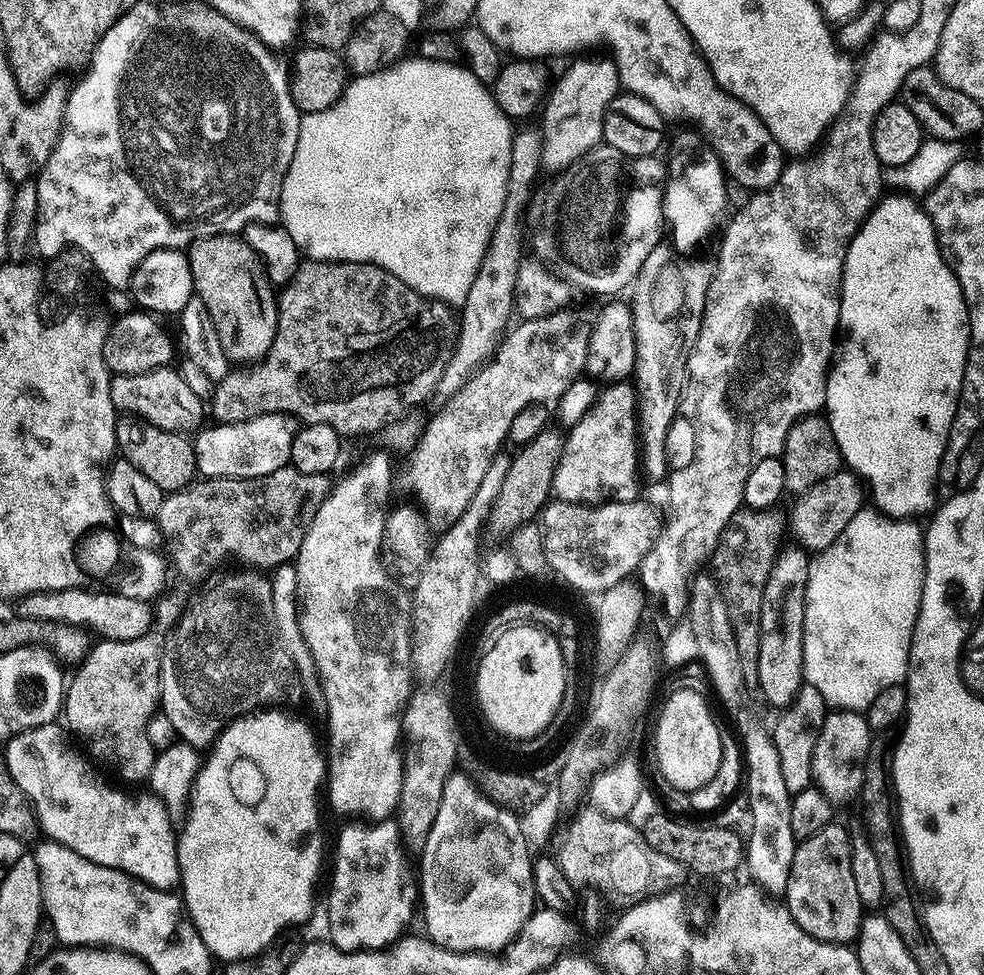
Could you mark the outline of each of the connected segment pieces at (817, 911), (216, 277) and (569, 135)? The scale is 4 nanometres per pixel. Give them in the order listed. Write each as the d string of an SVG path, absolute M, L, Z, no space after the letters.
M839 822L797 843L783 899L794 922L822 942L851 945L860 932L862 909L858 886L854 886L854 870L850 870L851 857L852 836Z
M225 234L204 236L195 240L187 249L187 254L192 275L192 291L206 306L222 350L228 355L229 361L236 366L252 366L263 360L274 342L278 296L267 272L264 271L264 264L260 261L258 253L249 246L243 235Z
M576 58L572 65L565 70L560 76L560 81L551 85L550 91L542 105L542 113L544 117L541 118L540 124L538 123L538 131L540 134L540 167L544 172L556 172L555 174L563 173L571 164L575 164L576 161L581 160L588 152L591 152L593 148L597 147L603 141L604 138L604 115L608 109L609 102L618 95L621 91L620 76L616 73L616 65L612 63L611 59L604 58L604 60L584 60L588 58Z

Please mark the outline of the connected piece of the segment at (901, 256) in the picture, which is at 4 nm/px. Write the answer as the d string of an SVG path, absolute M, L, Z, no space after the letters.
M896 194L900 196L888 196L885 195L881 199L880 203L873 209L871 215L864 220L864 225L856 232L856 236L848 244L847 260L844 263L844 281L840 284L840 328L842 329L842 339L838 344L838 351L834 356L834 363L831 365L828 374L828 385L826 386L826 398L824 399L823 411L826 413L826 419L830 430L834 434L834 438L838 442L840 447L841 461L851 471L855 472L861 479L867 480L870 487L870 496L874 501L875 507L881 511L887 512L889 515L894 515L898 518L920 518L920 515L931 513L933 509L937 507L938 499L936 500L936 484L940 480L940 463L944 457L944 451L946 450L946 442L948 441L948 435L950 434L950 426L954 422L954 414L958 410L960 405L960 391L962 390L962 382L964 381L964 367L966 366L966 358L968 357L968 307L964 301L964 291L960 285L960 279L956 277L956 273L948 264L948 261L943 252L940 251L940 244L936 241L936 231L934 226L930 222L927 211L923 207L920 208L915 199L908 194Z

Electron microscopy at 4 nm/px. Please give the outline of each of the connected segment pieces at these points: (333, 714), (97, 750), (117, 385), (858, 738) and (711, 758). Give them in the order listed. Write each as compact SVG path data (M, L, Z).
M376 456L372 461L361 466L353 476L348 476L331 494L324 497L324 501L319 504L316 508L315 514L312 515L312 520L308 524L308 529L304 531L304 537L302 538L302 546L298 550L296 559L294 561L296 565L296 573L298 574L298 590L296 591L296 598L300 605L300 629L302 630L302 638L306 638L306 646L310 646L310 654L314 658L314 666L318 670L320 675L320 690L324 693L324 703L322 705L323 711L328 711L328 750L326 746L326 788L328 784L328 804L336 812L341 812L342 815L348 816L344 818L363 818L368 822L375 822L377 820L389 819L395 813L398 802L400 801L400 795L402 794L402 778L404 777L404 757L402 755L402 721L404 718L404 708L408 704L408 697L412 695L414 691L414 676L410 669L410 663L412 660L412 601L409 593L404 593L403 583L397 582L389 574L385 565L382 563L380 553L380 542L384 537L384 522L386 519L385 509L380 509L380 504L384 503L388 498L388 491L392 488L392 466L384 456Z
M152 639L93 643L67 681L64 694L62 720L67 731L88 743L87 755L97 765L113 768L124 780L147 781L156 761L157 751L150 746L146 726L160 702L162 644Z
M172 366L155 368L142 374L113 375L110 382L110 398L114 402L117 413L139 416L141 420L150 422L162 430L195 434L205 423L205 401L200 400L190 390L181 373Z
M832 710L825 716L814 746L812 778L815 787L820 788L833 805L840 806L847 800L855 801L859 797L860 789L864 786L864 763L873 735L867 719L861 713Z
M679 687L673 691L656 720L656 764L670 787L687 794L706 786L718 770L722 758L721 725L712 717L705 693Z

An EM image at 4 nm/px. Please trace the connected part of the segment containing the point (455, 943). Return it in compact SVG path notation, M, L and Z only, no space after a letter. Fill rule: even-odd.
M456 770L446 778L446 786L442 786L442 802L438 802L438 815L434 818L434 826L430 826L430 834L426 838L424 847L419 849L420 856L420 892L418 888L418 900L424 903L424 928L426 936L434 943L449 948L454 952L484 952L499 954L523 928L523 924L531 918L534 909L537 907L538 899L533 880L534 858L527 852L526 841L522 838L520 822L515 811L507 807L501 807L488 795L477 787L465 773Z

